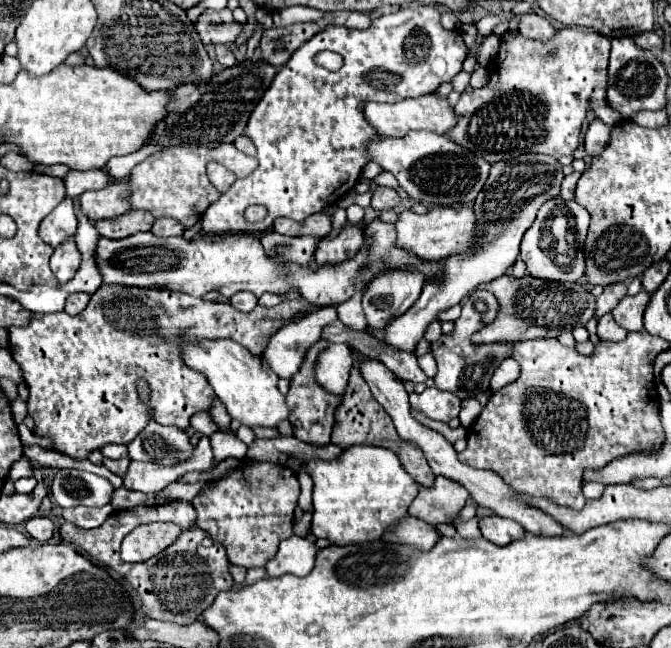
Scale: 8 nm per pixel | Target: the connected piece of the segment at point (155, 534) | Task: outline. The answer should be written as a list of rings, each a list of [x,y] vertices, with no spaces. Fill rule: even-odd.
[[[154,522],[139,525],[135,531],[131,531],[131,533],[123,539],[123,543],[121,543],[121,559],[123,559],[123,561],[129,561],[129,563],[145,561],[145,559],[157,555],[163,547],[169,547],[173,541],[176,541],[179,533],[181,533],[181,527],[171,522]]]

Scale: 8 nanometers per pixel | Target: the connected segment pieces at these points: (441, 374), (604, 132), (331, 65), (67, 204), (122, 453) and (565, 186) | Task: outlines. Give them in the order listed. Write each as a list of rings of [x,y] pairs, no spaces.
[[[477,289],[473,291],[465,301],[463,301],[463,311],[461,317],[455,321],[455,331],[449,335],[443,335],[439,341],[431,343],[431,353],[437,361],[437,375],[435,375],[435,387],[449,391],[453,395],[457,395],[461,401],[475,397],[483,391],[489,391],[489,379],[493,375],[493,371],[497,369],[497,365],[505,359],[503,351],[511,351],[511,343],[491,343],[491,347],[475,347],[471,345],[469,337],[471,333],[475,333],[479,327],[483,327],[487,321],[495,319],[497,315],[497,299],[493,293],[485,291],[485,289]]]
[[[595,119],[589,125],[587,135],[585,135],[585,149],[587,149],[587,153],[591,157],[599,155],[605,149],[605,145],[609,143],[609,135],[611,135],[611,127],[605,125],[605,123],[601,123],[599,119]]]
[[[319,51],[319,53],[315,55],[315,63],[317,63],[319,67],[337,71],[337,69],[339,69],[339,55],[337,55],[337,53],[331,53],[331,51]]]
[[[65,197],[39,225],[39,237],[51,245],[53,249],[65,243],[69,237],[77,233],[77,215],[73,207],[73,199]]]
[[[109,444],[102,449],[102,454],[108,458],[119,459],[119,458],[127,457],[128,450],[126,445]]]
[[[573,171],[571,175],[567,175],[567,177],[563,179],[563,183],[561,183],[561,197],[563,197],[565,201],[575,199],[575,187],[577,187],[579,177],[581,177],[581,173],[575,173],[575,171]]]

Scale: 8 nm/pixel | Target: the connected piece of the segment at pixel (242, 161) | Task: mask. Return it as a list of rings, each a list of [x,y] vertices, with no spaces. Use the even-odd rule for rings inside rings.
[[[219,145],[213,149],[211,147],[167,147],[167,151],[157,151],[149,155],[125,179],[125,183],[129,185],[127,201],[131,209],[149,211],[155,219],[173,217],[179,223],[183,223],[183,227],[187,229],[193,227],[203,217],[203,211],[221,195],[207,179],[205,169],[209,161],[227,165],[227,169],[237,171],[239,175],[249,175],[257,167],[257,159],[237,151],[235,145]]]

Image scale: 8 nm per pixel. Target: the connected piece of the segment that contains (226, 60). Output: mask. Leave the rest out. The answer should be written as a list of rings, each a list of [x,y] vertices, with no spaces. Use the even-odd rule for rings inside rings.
[[[224,44],[215,45],[215,58],[225,68],[232,67],[237,63],[233,52]]]

